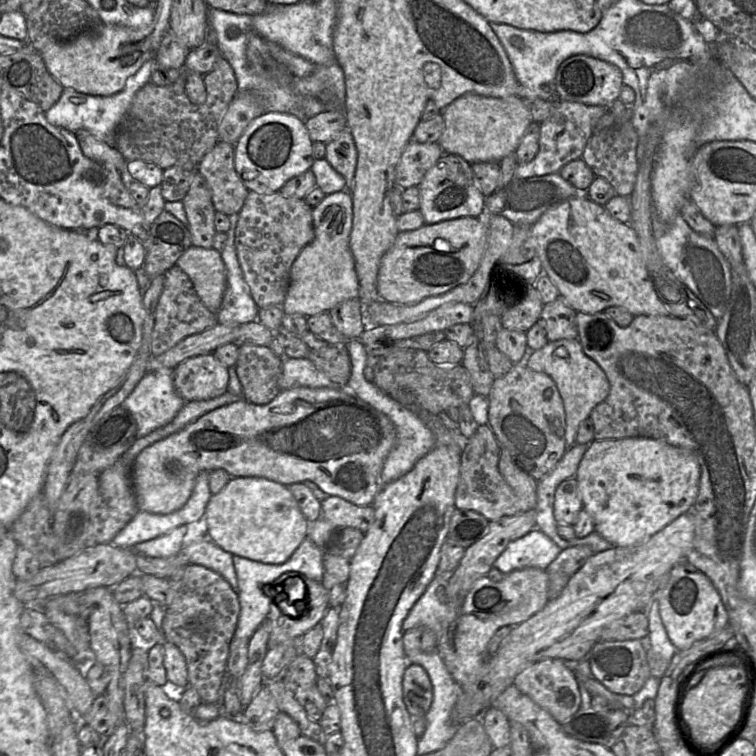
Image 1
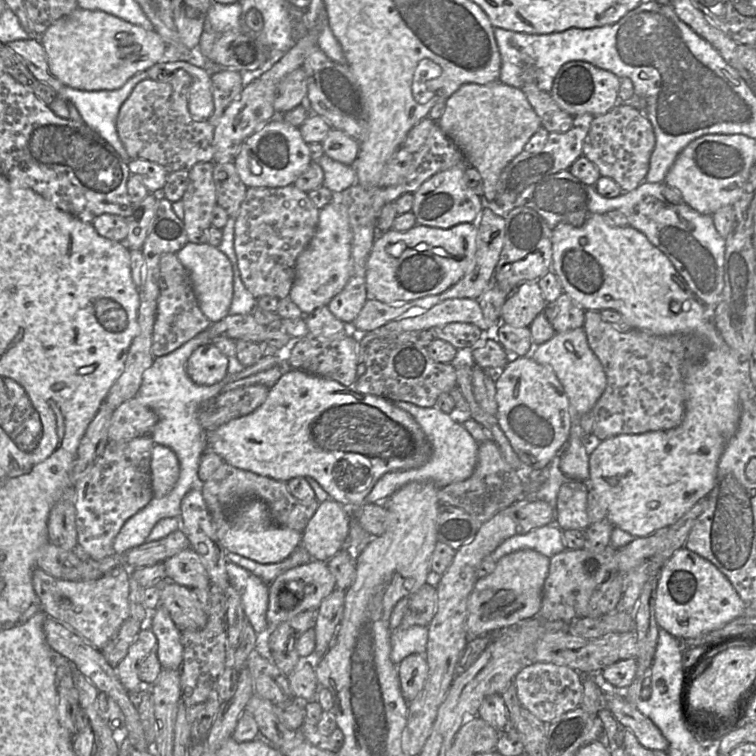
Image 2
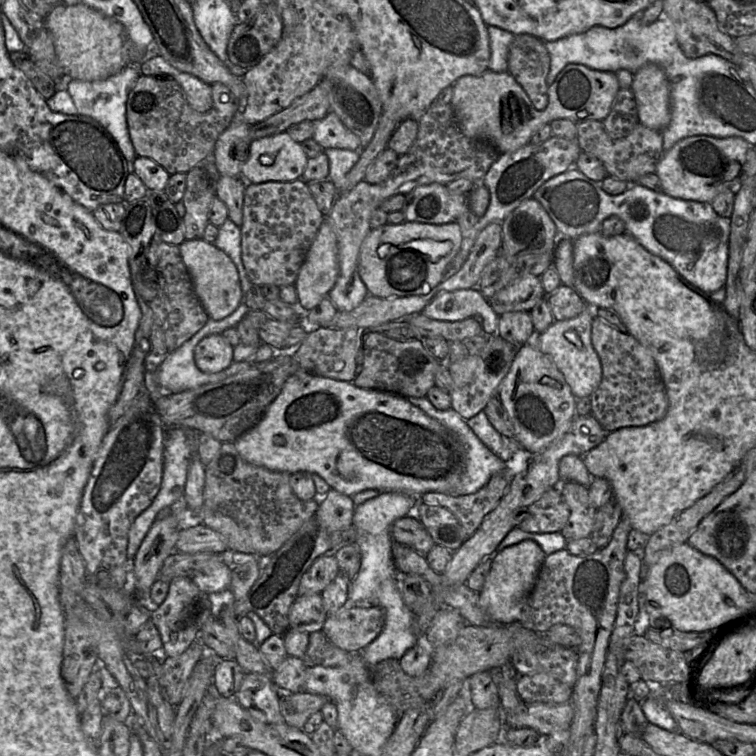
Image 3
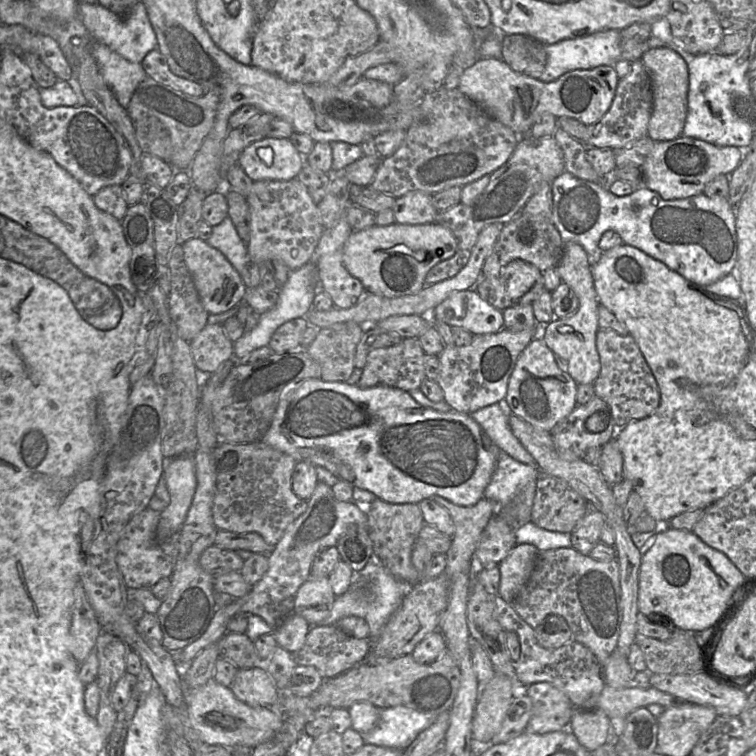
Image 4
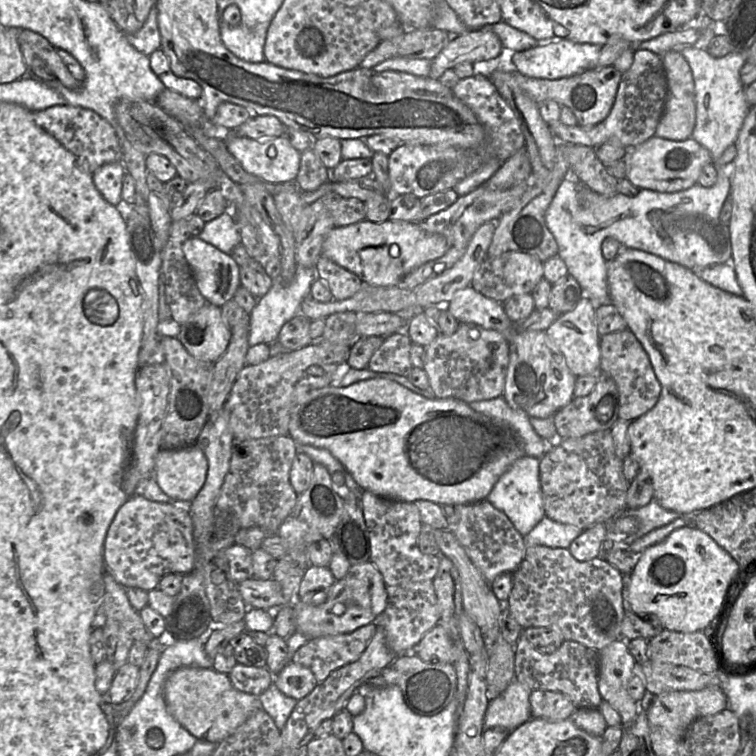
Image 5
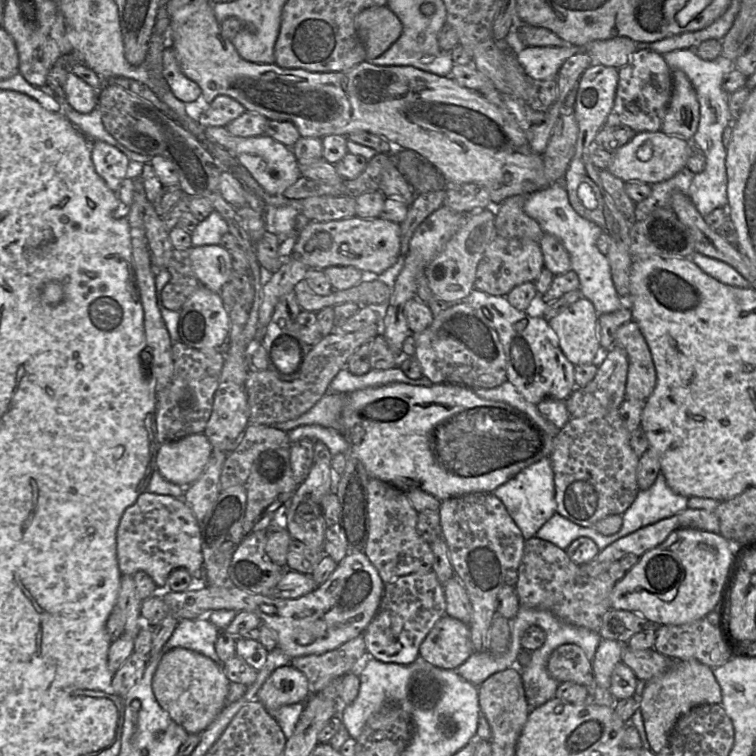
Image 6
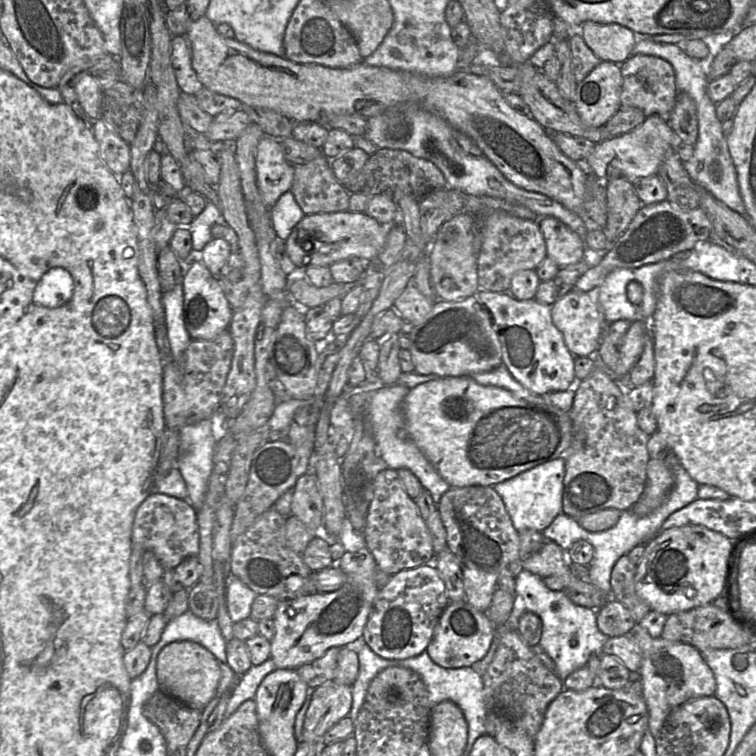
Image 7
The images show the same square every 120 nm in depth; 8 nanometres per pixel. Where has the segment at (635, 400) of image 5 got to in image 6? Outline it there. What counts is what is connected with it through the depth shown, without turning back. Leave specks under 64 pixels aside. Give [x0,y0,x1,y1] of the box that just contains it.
[613,321,656,401]

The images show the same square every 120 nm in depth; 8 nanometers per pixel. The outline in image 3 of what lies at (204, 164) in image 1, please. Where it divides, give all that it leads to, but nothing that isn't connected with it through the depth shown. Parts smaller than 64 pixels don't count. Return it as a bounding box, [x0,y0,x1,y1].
[215,175,246,228]

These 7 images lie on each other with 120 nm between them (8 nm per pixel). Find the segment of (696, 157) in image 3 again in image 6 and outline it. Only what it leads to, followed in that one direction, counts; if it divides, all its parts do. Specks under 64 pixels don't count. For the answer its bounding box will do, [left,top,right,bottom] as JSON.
[606,130,691,185]

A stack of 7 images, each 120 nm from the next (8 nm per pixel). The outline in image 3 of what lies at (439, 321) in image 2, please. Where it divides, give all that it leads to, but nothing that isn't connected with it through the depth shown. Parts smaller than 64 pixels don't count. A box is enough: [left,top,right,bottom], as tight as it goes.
[422,288,499,333]

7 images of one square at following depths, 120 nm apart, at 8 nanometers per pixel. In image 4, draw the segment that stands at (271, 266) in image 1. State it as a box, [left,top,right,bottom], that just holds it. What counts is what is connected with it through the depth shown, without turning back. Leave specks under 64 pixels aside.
[246,178,324,271]

